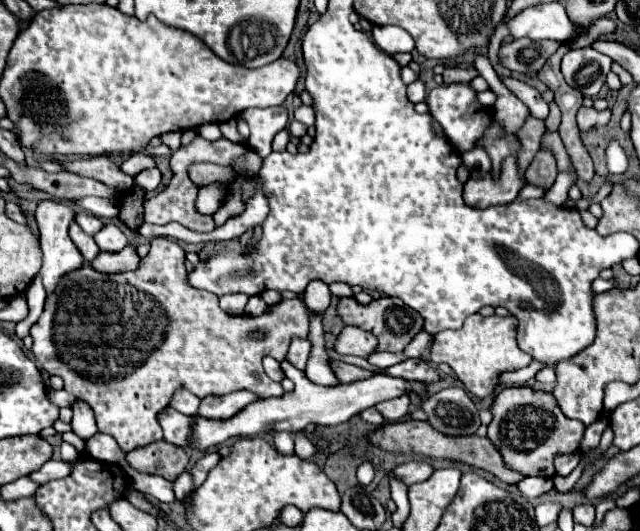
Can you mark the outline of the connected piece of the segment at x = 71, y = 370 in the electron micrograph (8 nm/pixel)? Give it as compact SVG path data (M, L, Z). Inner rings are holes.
M153 239L147 257L131 273L105 275L85 263L81 269L65 275L57 291L47 297L39 321L31 327L31 351L39 365L49 375L59 375L65 381L67 393L89 403L99 431L115 437L125 453L159 441L157 415L171 403L173 391L181 387L199 399L237 389L255 391L263 399L283 395L283 387L263 371L261 359L271 355L283 361L291 337L307 337L309 333L309 311L297 297L279 301L261 317L229 315L219 307L217 295L189 287L185 275L185 251L171 239Z

